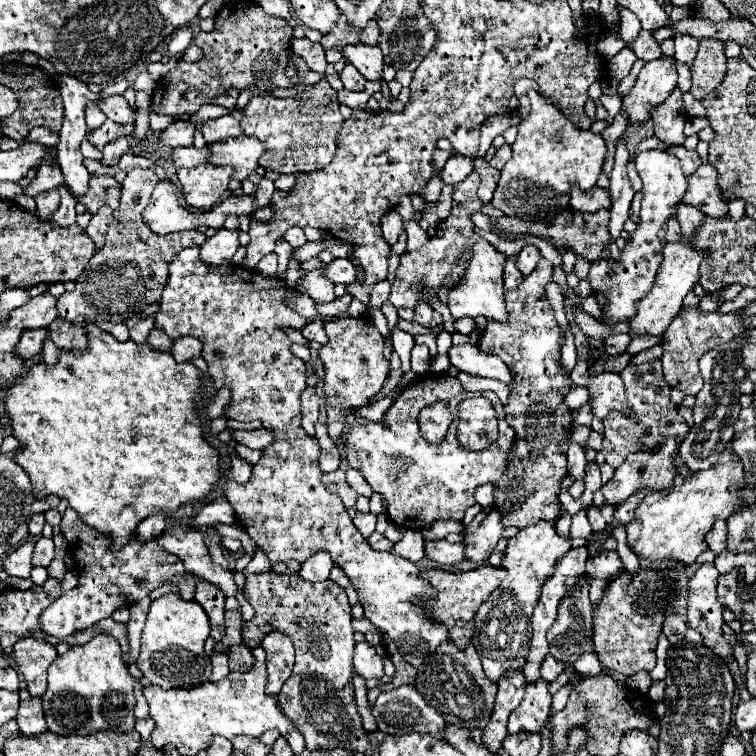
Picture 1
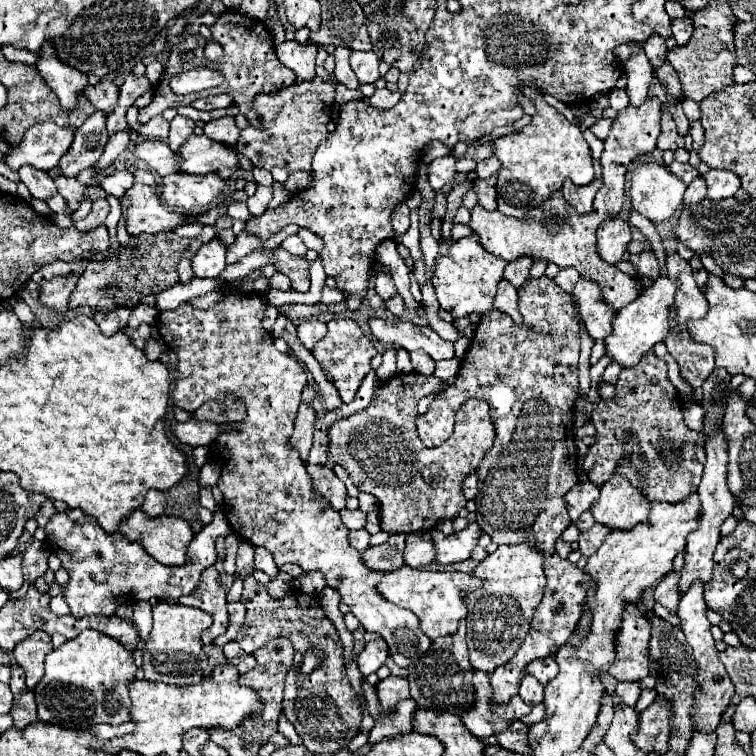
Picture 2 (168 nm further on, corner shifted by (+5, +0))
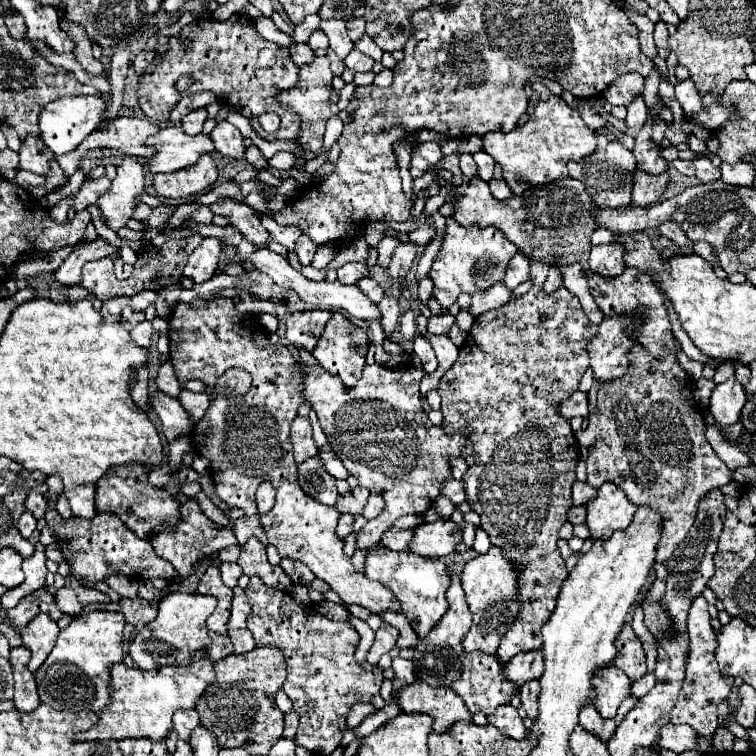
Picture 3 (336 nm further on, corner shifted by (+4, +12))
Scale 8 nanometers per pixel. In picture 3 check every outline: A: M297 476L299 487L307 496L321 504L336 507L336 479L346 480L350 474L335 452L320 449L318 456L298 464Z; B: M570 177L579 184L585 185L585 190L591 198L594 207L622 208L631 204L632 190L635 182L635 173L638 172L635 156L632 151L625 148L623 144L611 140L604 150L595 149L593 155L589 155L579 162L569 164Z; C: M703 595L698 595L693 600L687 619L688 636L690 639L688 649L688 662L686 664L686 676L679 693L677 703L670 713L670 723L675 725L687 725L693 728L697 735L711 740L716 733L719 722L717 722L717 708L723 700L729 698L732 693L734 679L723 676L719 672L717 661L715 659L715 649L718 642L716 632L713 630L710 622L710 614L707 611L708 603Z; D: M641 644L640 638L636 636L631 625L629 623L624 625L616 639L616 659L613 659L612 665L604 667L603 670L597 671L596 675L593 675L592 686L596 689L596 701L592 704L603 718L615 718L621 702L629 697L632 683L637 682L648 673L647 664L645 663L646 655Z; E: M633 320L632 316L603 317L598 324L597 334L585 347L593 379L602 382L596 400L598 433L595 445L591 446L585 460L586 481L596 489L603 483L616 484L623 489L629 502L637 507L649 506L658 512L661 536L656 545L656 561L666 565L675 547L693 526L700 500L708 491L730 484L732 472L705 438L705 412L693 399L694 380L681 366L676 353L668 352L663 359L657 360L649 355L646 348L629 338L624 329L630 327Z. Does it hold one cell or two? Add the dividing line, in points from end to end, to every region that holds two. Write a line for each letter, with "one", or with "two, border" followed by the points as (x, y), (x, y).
A: two, border (318, 454), (324, 469), (335, 479)
B: one
C: one
D: two, border (612, 665), (621, 670), (632, 682)
E: two, border (635, 344), (628, 350), (627, 359), (629, 365), (626, 371), (616, 379), (602, 383)

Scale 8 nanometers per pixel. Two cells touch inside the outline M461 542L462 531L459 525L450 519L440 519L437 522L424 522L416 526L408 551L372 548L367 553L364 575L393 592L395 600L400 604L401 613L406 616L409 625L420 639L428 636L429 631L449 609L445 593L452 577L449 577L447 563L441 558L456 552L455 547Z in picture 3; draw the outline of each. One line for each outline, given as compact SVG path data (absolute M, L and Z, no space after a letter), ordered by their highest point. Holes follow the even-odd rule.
M440 519L416 526L408 551L426 558L441 559L456 552L455 547L461 542L462 531L459 525L450 519Z
M372 548L365 559L364 575L393 592L401 613L406 616L417 637L424 639L449 609L445 593L452 577L449 577L448 570L447 563L440 558L426 558L409 551Z

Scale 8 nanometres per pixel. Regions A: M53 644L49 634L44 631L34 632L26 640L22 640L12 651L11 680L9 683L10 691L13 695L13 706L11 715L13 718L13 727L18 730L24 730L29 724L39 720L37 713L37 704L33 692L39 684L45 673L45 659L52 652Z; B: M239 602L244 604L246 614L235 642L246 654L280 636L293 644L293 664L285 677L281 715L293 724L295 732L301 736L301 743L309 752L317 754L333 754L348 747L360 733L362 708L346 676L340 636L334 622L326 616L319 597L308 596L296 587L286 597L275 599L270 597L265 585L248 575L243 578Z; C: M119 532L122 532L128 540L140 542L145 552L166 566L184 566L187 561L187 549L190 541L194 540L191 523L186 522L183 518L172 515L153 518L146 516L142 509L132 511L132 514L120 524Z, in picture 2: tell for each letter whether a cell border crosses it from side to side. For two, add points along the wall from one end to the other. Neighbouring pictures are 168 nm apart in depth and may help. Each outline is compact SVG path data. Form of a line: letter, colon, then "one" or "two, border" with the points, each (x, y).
A: two, border (13, 664), (16, 664), (23, 671), (25, 685), (32, 690)
B: one
C: one

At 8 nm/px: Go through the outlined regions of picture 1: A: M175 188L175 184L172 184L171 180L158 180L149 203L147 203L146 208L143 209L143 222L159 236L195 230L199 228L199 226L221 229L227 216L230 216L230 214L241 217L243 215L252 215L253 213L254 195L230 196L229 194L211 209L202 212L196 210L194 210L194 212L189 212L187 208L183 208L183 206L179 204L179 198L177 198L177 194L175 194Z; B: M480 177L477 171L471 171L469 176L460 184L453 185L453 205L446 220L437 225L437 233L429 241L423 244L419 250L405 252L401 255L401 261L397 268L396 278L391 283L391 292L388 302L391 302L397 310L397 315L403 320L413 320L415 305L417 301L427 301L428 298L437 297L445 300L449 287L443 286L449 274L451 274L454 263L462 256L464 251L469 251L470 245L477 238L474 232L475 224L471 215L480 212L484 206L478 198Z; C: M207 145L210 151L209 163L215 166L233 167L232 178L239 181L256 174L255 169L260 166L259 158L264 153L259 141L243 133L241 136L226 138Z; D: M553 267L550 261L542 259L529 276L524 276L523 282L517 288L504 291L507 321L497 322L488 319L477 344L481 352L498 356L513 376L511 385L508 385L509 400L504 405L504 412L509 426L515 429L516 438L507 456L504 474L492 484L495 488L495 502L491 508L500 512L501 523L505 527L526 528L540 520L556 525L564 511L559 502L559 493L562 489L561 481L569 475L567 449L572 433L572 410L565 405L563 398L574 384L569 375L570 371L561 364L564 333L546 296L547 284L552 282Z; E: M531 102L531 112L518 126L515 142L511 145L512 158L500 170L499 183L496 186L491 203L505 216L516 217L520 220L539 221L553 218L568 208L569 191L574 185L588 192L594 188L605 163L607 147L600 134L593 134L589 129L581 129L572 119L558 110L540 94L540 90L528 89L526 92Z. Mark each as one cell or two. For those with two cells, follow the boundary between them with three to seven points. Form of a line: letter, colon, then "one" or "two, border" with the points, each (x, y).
A: one
B: one
C: one
D: one
E: one

